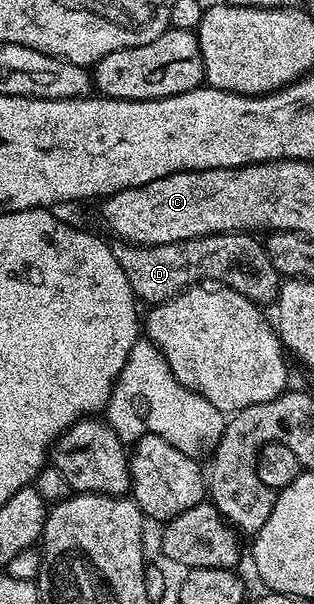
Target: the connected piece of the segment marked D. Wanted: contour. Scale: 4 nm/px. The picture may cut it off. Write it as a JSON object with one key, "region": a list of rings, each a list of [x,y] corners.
{"region":[[[219,232],[213,236],[199,236],[193,240],[183,240],[173,244],[134,244],[131,242],[116,242],[112,244],[114,258],[118,258],[118,266],[122,266],[122,274],[126,274],[126,282],[130,282],[132,294],[137,301],[145,305],[155,306],[173,300],[178,293],[205,282],[219,282],[223,287],[233,288],[247,300],[253,300],[261,306],[268,306],[275,301],[280,292],[282,277],[268,257],[267,247],[260,244],[255,235],[246,232]]]}

